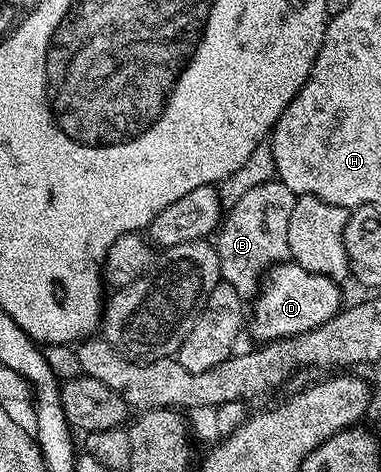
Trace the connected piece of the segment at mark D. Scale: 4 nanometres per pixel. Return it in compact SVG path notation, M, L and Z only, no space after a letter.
M293 260L271 266L252 302L253 335L263 343L268 343L275 338L291 338L320 328L343 309L342 290L338 286L341 285L335 279L308 272L308 268L300 268L300 264Z

